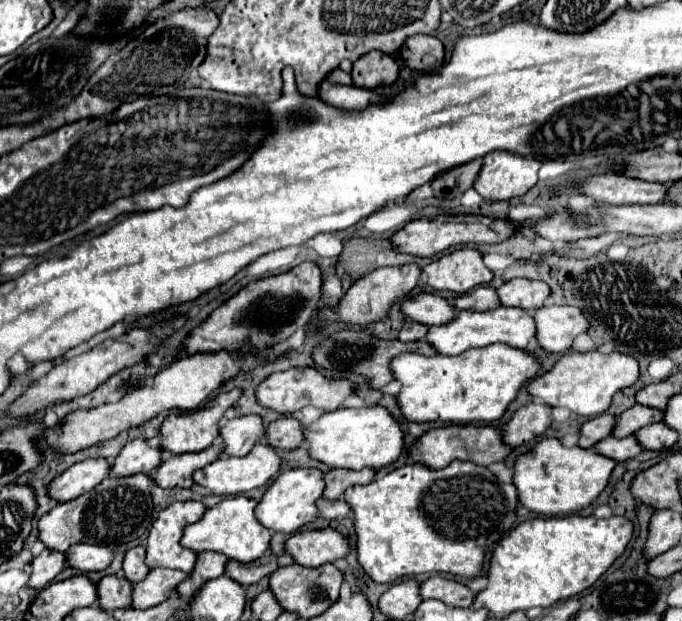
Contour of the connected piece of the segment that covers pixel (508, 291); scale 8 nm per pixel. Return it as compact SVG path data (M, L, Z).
M512 278L496 292L502 306L514 306L524 310L536 310L550 298L550 288L544 282L526 278Z

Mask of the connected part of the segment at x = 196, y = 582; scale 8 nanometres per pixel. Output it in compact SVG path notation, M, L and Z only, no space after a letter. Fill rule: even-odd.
M200 552L196 558L194 570L188 574L188 578L184 582L180 582L176 586L176 592L184 598L192 598L196 594L196 588L200 588L200 584L204 584L204 580L218 578L224 574L226 562L228 562L228 558L220 556L218 552Z

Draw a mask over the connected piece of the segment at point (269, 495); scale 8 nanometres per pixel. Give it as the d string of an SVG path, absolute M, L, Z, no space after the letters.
M292 468L280 472L256 506L256 520L270 532L294 534L316 518L316 500L322 496L324 478L318 468Z

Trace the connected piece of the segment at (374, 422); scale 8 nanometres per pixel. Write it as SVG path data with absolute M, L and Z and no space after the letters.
M382 406L372 408L338 408L322 414L318 420L304 424L304 440L308 442L310 458L324 462L330 468L382 468L394 462L402 452L404 432L400 424Z

